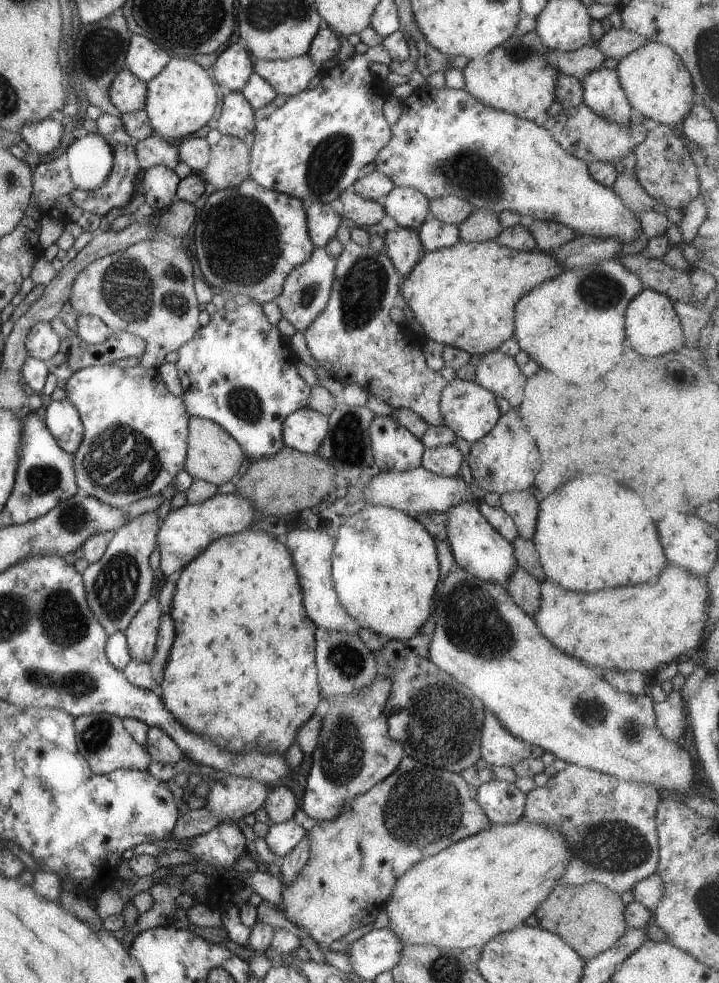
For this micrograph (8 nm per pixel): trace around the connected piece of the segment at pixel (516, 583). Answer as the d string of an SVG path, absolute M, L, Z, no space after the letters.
M518 567L509 578L505 589L513 601L532 618L541 608L541 582L527 570Z

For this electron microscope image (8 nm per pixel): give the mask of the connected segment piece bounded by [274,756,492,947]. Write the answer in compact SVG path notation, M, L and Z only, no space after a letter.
M410 756L402 758L398 770L395 770L390 776L387 776L382 782L375 784L370 790L364 794L353 798L341 811L336 818L327 821L316 821L316 824L306 831L309 836L310 850L308 862L302 867L298 876L286 886L282 887L282 902L278 907L274 907L278 911L283 911L286 918L293 922L298 928L303 930L317 942L318 945L329 947L334 940L346 936L356 928L374 923L381 910L384 910L385 904L389 900L389 896L393 892L394 885L409 868L421 861L423 858L431 857L444 850L452 843L468 838L478 831L486 830L492 826L491 820L484 814L482 807L477 799L477 787L472 786L462 778L461 773L453 773L444 769L435 769L431 766L424 766L416 760L412 760Z

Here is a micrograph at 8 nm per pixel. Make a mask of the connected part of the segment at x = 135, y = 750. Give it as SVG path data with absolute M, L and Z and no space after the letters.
M102 713L80 715L75 719L75 731L78 752L96 774L110 775L116 769L146 771L152 761L145 744L139 743L124 728L121 718Z

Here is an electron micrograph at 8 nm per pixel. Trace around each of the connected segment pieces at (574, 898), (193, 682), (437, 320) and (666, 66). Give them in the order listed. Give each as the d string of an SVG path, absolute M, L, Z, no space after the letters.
M589 882L583 885L556 884L548 898L535 910L539 926L558 935L584 960L606 952L626 934L626 904L607 886Z
M251 529L217 538L205 551L191 560L182 570L178 578L169 615L175 626L175 637L167 662L163 666L163 681L158 687L164 708L179 722L197 735L204 736L212 744L222 750L234 754L246 754L252 751L262 751L266 754L284 756L288 747L295 742L297 730L315 714L318 702L322 700L316 664L314 664L314 632L316 626L306 616L303 594L298 580L292 557L283 541L272 534L257 532Z
M458 241L454 246L448 248L441 248L437 251L425 251L425 255L415 264L409 276L402 279L400 286L401 301L405 301L413 310L414 318L422 325L429 339L444 346L453 346L454 348L465 350L467 353L470 353L471 356L474 356L474 354L485 355L487 352L495 351L503 342L506 342L506 340L514 336L515 306L518 300L525 294L528 294L533 288L536 288L536 286L556 278L564 271L565 268L562 263L559 263L558 259L555 259L550 253L547 253L547 251L538 250L538 248L534 251L517 251L507 246L502 246L496 241L470 241L467 243Z
M648 41L621 58L616 70L634 113L642 114L651 124L674 127L688 116L695 105L691 74L682 59L668 45Z

